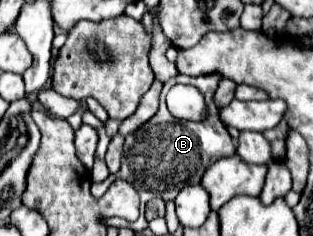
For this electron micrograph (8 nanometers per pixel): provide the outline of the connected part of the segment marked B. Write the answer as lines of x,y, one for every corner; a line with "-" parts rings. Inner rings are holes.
213,73
211,77
177,75
169,81
165,81
163,93
161,93
161,107
159,107
157,115
153,115
147,123
143,123
135,133
129,133
125,137
119,173
109,175
103,183
91,185
91,195
95,199
99,199
115,179
125,179
131,185
139,185
139,197
141,197
143,207
153,197
161,197
163,201
173,201
177,197
179,189
183,189
185,185
199,185
207,167
211,167
217,159
235,155
235,145
231,141
231,135
227,133
225,125
221,123
221,119
217,115
217,107
213,103
213,93
221,79
223,77
219,77
219,73
-
175,83
195,85
203,93
205,105
207,105
207,117
203,121
177,121
167,111
165,95

